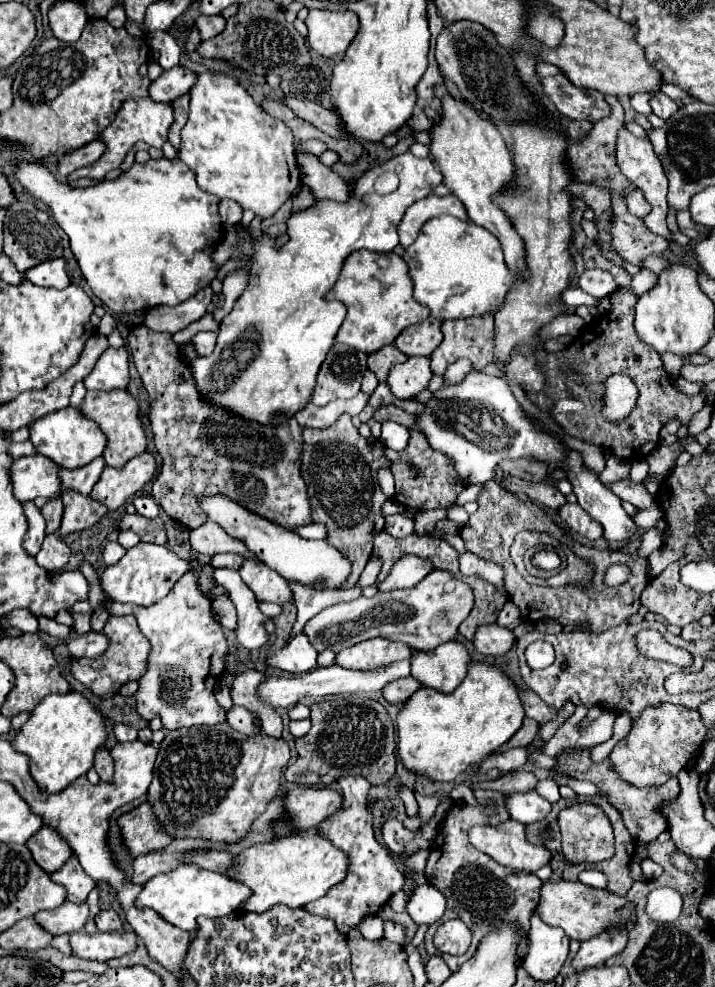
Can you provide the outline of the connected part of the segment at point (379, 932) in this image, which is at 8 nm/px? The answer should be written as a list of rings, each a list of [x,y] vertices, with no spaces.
[[[368,916],[359,925],[362,936],[368,940],[376,940],[383,937],[384,922],[379,916]]]

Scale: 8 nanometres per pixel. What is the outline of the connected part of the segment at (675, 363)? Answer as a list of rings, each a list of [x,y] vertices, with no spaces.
[[[665,353],[661,355],[661,359],[664,364],[665,371],[672,379],[679,377],[680,370],[684,364],[684,360],[671,353]]]

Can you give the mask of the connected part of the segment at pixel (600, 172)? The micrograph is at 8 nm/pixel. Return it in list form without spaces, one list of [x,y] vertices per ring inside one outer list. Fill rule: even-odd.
[[[605,95],[605,100],[611,107],[611,114],[609,114],[607,118],[595,122],[593,128],[591,128],[591,132],[589,132],[585,138],[581,138],[581,142],[569,144],[565,156],[567,156],[569,168],[575,172],[575,176],[577,176],[579,182],[597,184],[597,186],[609,190],[611,194],[613,194],[613,192],[619,192],[621,196],[629,196],[629,194],[633,194],[637,188],[635,188],[633,182],[629,182],[629,180],[619,172],[616,161],[617,132],[619,132],[619,128],[624,125],[624,109],[615,96]]]

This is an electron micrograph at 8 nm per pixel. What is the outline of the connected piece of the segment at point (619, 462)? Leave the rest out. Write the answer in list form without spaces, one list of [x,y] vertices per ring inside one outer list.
[[[610,455],[607,459],[604,470],[600,473],[600,481],[608,484],[611,480],[628,479],[630,463],[617,456]]]

